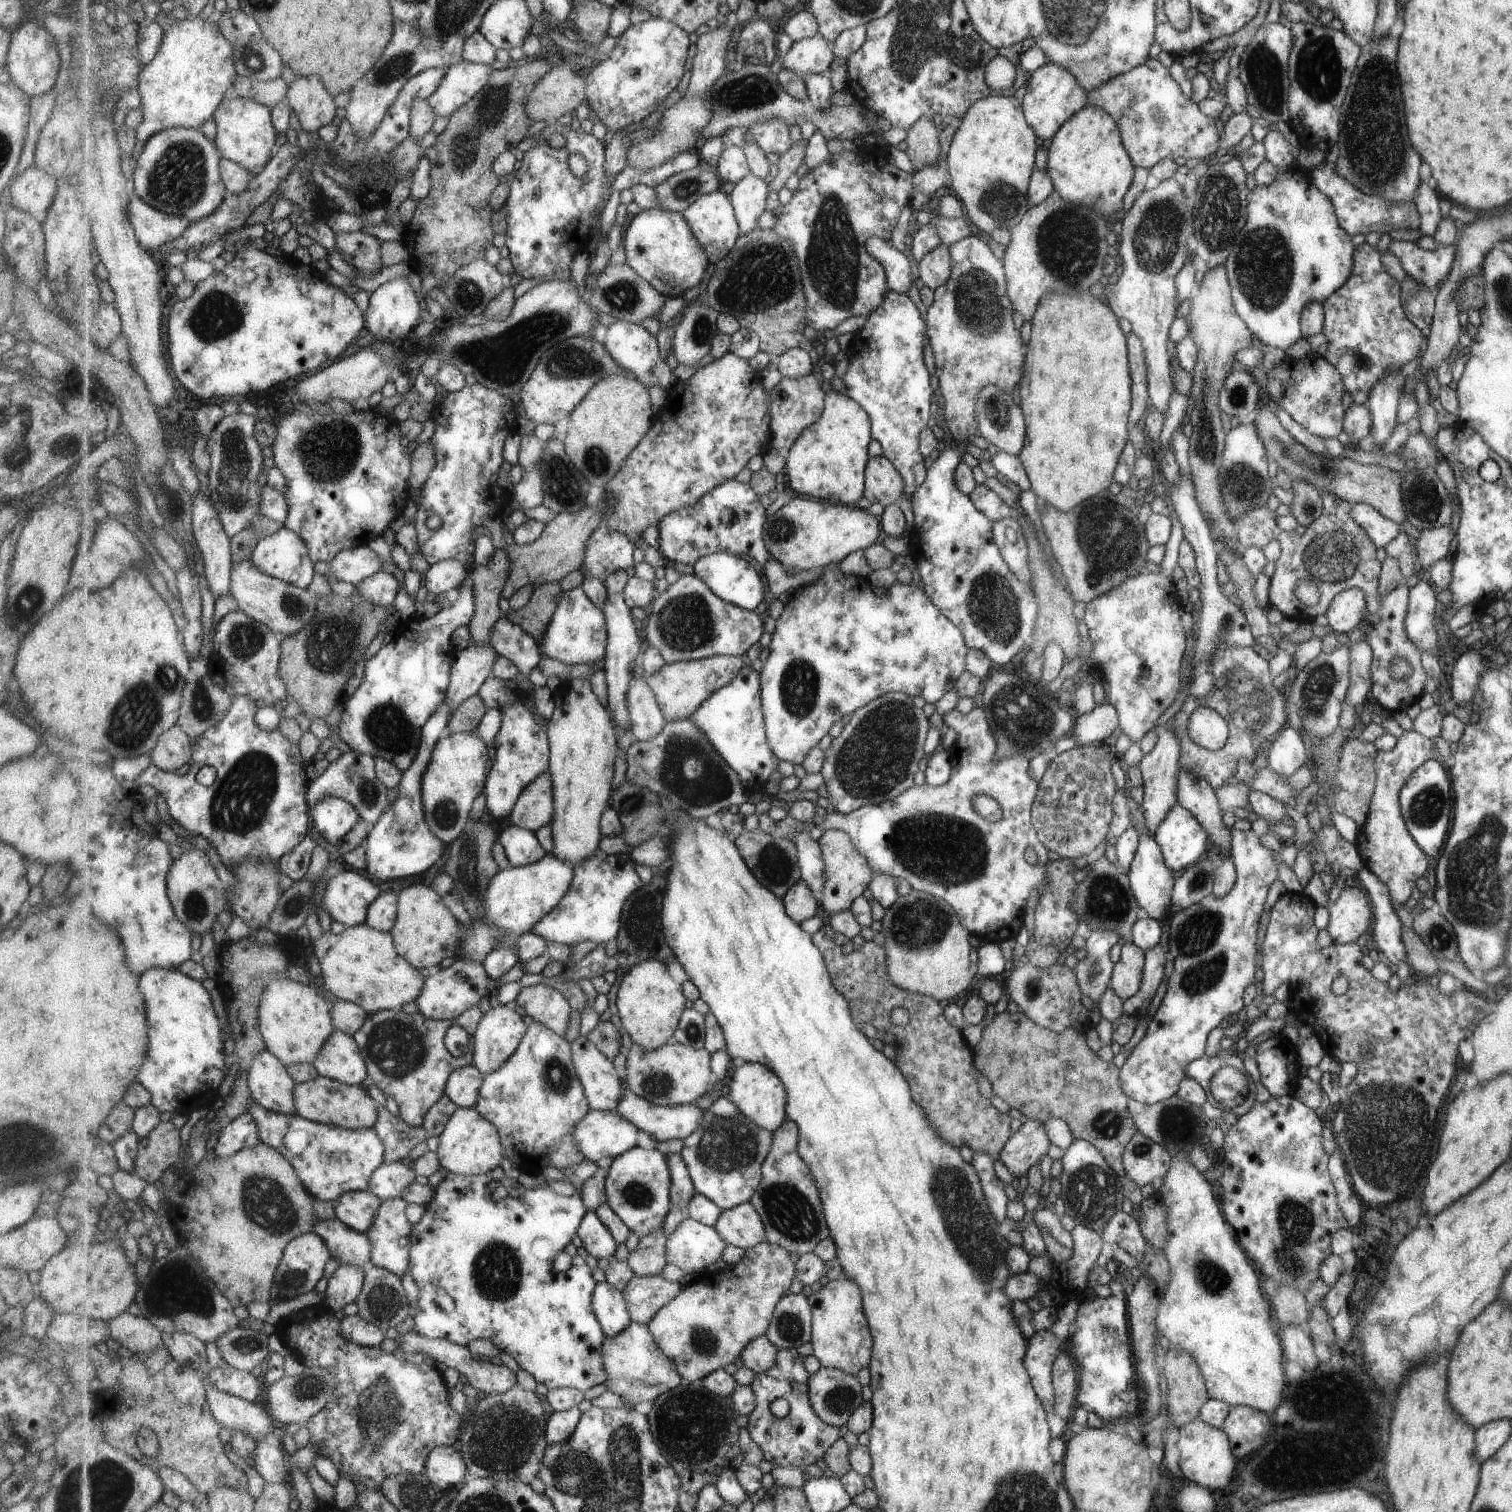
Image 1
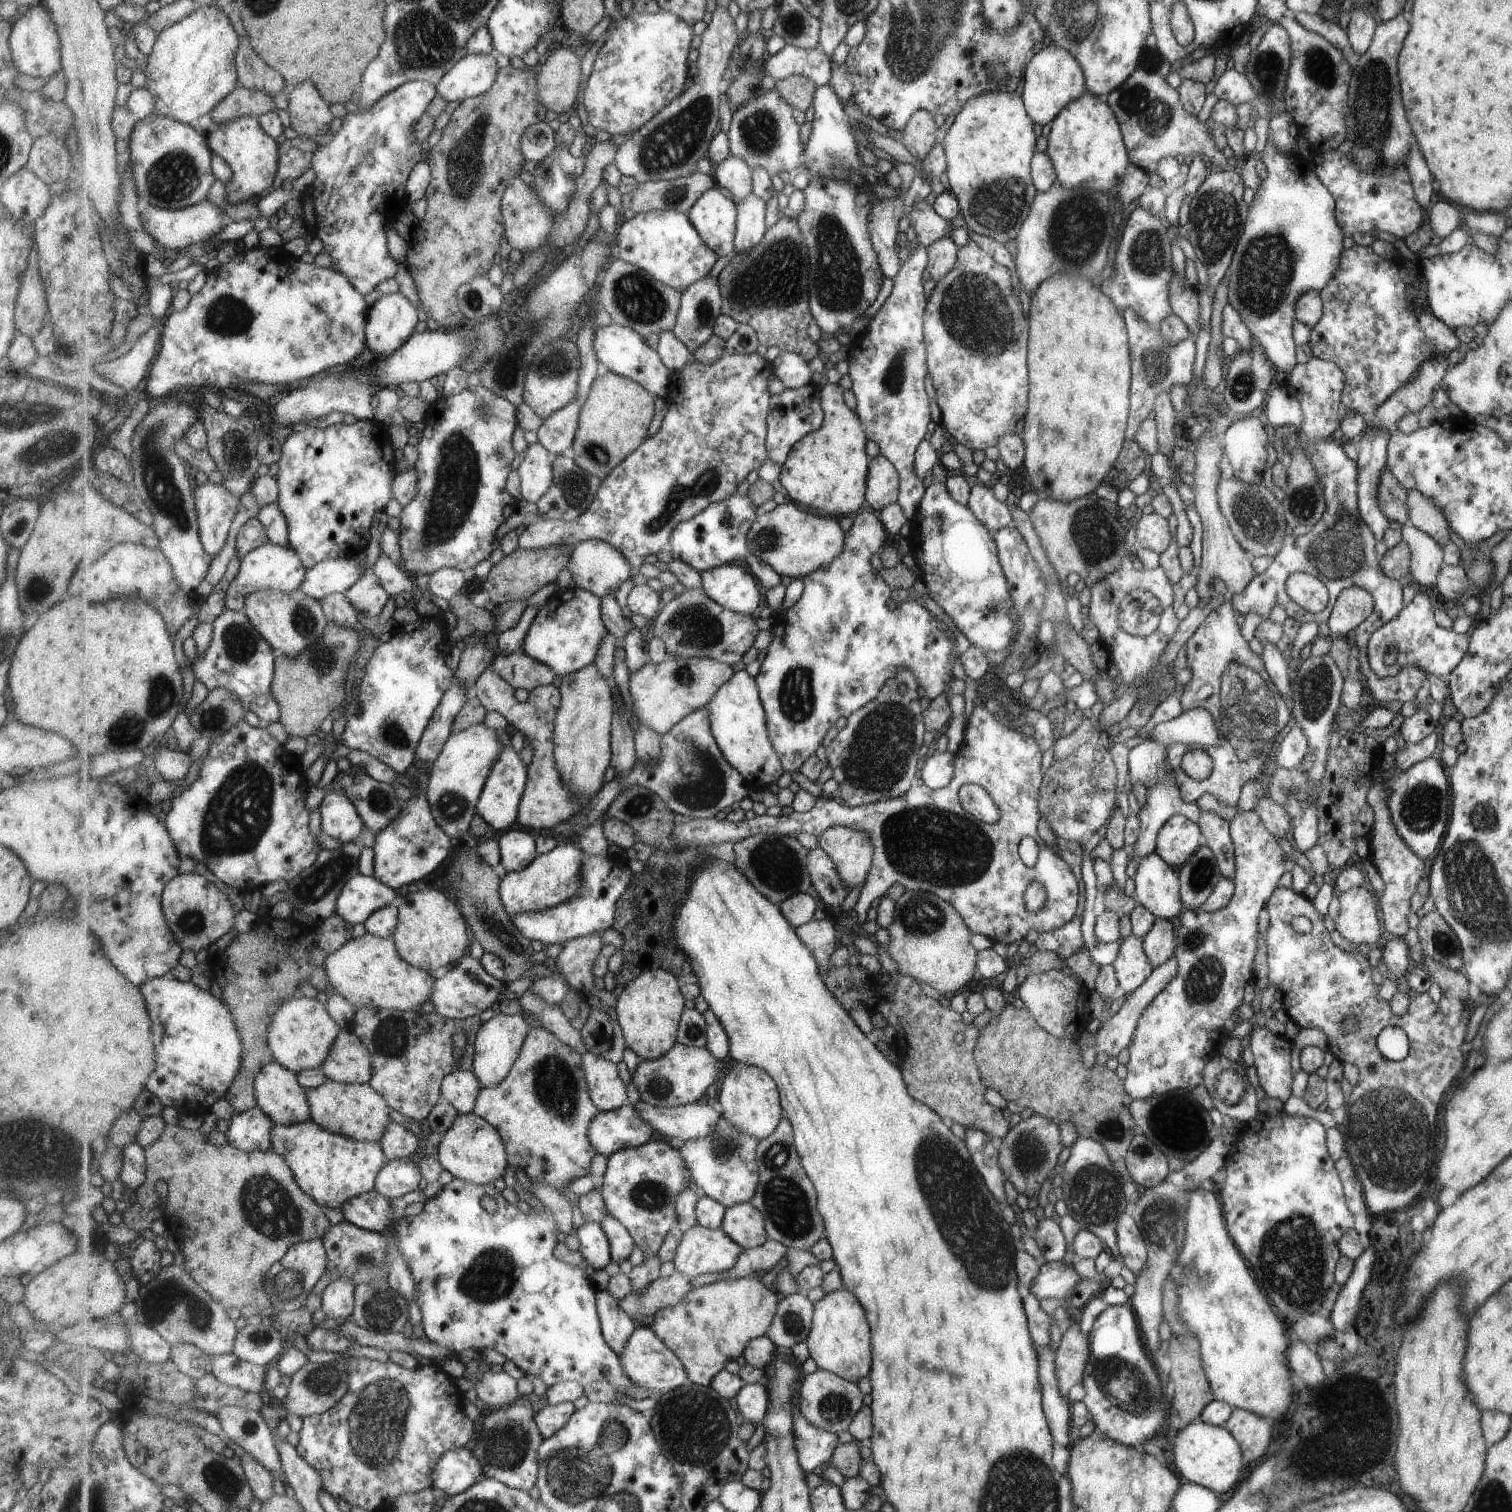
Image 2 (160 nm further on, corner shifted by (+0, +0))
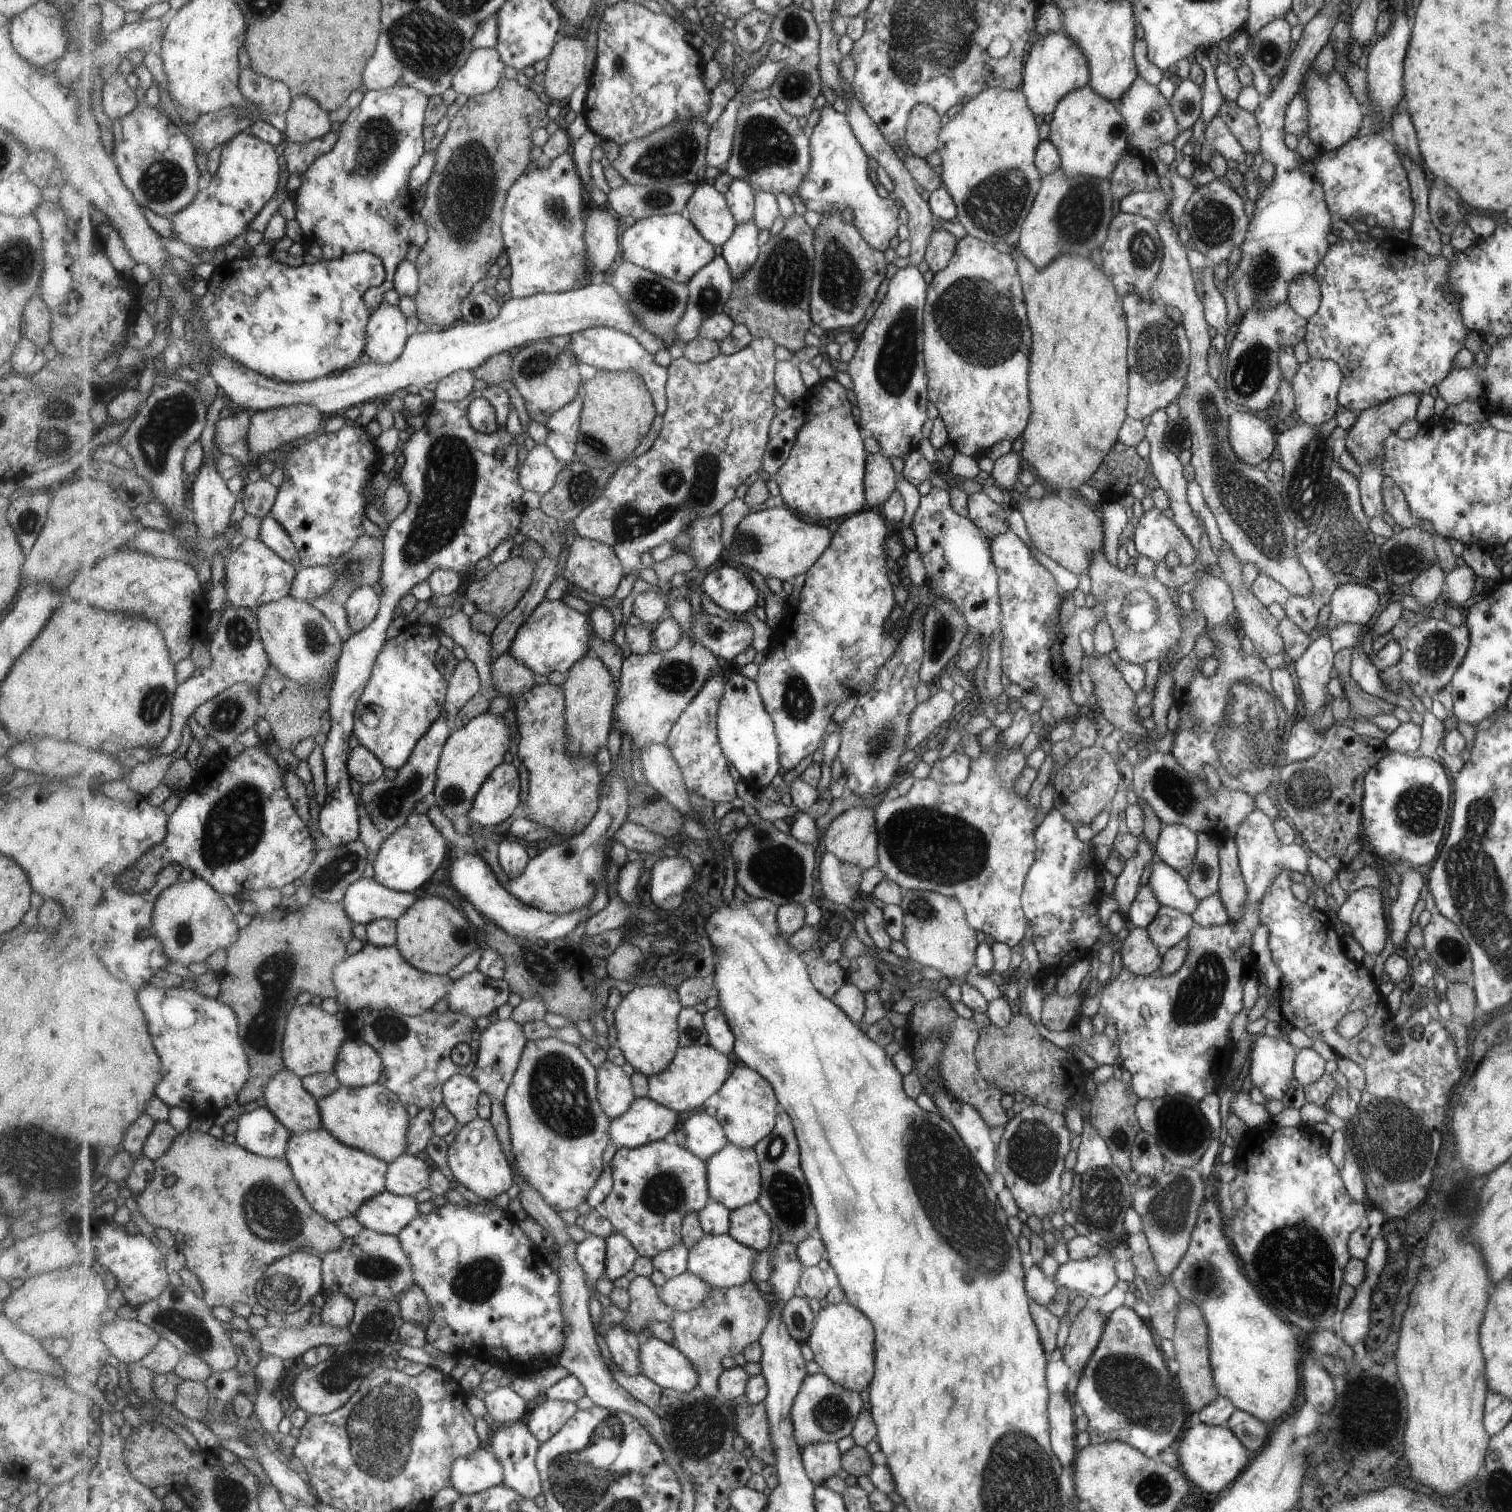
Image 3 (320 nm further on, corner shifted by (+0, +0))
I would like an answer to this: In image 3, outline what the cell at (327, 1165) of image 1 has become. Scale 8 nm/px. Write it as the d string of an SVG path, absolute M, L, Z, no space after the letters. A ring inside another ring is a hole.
M325 1128L300 1135L292 1133L286 1158L307 1200L334 1223L356 1216L364 1202L386 1191L390 1164L373 1153L343 1144Z

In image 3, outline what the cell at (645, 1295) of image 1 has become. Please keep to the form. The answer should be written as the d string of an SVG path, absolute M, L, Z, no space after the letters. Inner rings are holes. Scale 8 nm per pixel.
M687 1270L671 1277L661 1287L660 1295L669 1306L681 1312L696 1309L713 1289L701 1276Z

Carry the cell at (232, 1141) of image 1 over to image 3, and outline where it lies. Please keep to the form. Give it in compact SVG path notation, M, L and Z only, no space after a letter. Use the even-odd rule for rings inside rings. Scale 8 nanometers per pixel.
M268 1107L245 1112L237 1120L235 1142L249 1152L285 1159L292 1132Z

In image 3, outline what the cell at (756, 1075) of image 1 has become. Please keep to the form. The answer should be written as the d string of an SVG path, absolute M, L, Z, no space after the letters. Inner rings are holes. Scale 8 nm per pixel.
M743 1064L736 1067L718 1092L720 1095L716 1116L731 1143L744 1149L753 1148L776 1127L780 1102L776 1088L759 1071Z

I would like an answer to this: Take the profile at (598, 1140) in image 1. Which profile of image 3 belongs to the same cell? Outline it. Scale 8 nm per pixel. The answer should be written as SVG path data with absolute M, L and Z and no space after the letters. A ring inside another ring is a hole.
M649 1096L637 1098L623 1116L612 1120L612 1142L619 1148L637 1148L663 1140L671 1130L682 1125L683 1118L677 1111Z

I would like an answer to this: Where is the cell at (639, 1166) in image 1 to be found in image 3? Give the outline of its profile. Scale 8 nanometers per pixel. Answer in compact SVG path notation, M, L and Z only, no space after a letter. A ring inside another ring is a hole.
M665 1140L652 1142L637 1148L621 1147L610 1161L614 1172L614 1187L598 1211L611 1220L616 1231L624 1234L637 1249L639 1256L653 1260L663 1251L683 1242L684 1220L689 1213L699 1214L712 1199L708 1183L706 1162L690 1148Z

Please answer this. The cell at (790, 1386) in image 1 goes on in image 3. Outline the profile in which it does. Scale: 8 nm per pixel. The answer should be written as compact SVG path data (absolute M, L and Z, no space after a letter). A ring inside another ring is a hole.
M819 1443L803 1448L802 1457L809 1478L819 1486L837 1474L844 1474L843 1453L838 1443Z

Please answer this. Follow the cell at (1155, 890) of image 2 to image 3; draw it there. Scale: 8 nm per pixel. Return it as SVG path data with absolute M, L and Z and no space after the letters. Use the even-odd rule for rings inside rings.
M1159 860L1151 862L1151 866L1147 884L1152 888L1159 904L1190 915L1200 900L1192 895L1184 874Z

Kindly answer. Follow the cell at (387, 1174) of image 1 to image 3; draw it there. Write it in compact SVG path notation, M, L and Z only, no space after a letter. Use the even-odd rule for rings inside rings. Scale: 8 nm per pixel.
M407 1152L389 1165L386 1190L396 1195L415 1196L430 1188L432 1172L425 1160Z

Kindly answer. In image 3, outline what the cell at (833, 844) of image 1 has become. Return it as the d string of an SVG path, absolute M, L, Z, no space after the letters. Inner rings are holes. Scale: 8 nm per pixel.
M855 806L842 812L829 825L824 835L825 852L833 853L845 862L863 870L879 864L880 832L876 812L872 807Z

